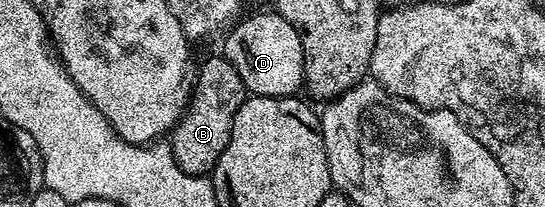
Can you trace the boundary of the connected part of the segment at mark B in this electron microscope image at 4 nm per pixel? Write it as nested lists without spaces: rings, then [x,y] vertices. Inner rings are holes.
[[[217,53],[210,59],[200,60],[195,71],[195,86],[191,92],[188,108],[171,132],[173,156],[183,169],[192,175],[209,175],[219,161],[227,141],[231,137],[231,125],[235,113],[245,104],[247,92],[235,65]]]

